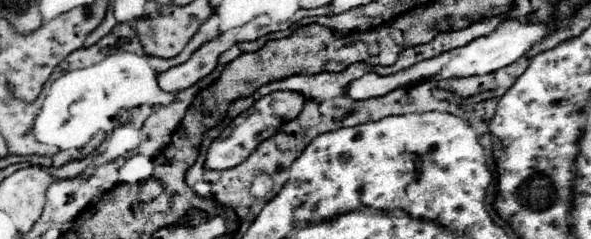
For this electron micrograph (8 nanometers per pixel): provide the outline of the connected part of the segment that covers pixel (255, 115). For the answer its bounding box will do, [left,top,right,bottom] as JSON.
[206,91,306,171]

